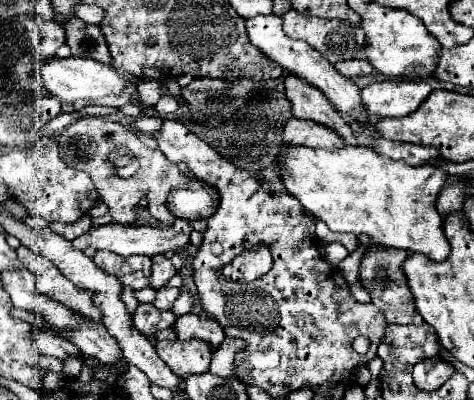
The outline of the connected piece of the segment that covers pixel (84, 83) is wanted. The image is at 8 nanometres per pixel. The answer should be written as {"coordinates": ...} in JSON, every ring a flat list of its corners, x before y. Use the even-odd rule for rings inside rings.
{"coordinates":[[54,57,50,59,50,63,36,67,34,73,35,84,37,90,39,87,45,87,52,95,56,95,58,99,66,99,66,101,74,101,74,99,100,99,100,97,108,97,108,95,124,95,126,91,126,81,122,79,122,75,114,69,110,69,108,65,102,65,94,59,84,59,84,57]]}

